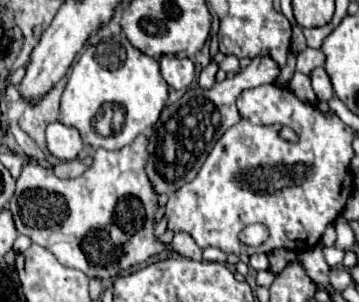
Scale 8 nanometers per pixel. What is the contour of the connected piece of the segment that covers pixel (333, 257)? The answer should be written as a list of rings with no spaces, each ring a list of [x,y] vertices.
[[[323,247],[323,257],[327,261],[327,265],[339,265],[343,261],[343,251],[341,249],[335,249],[335,247]]]

